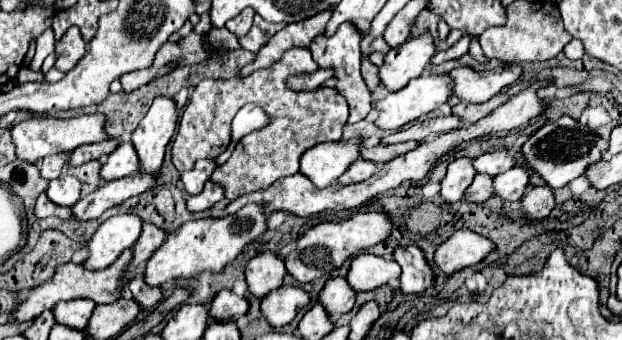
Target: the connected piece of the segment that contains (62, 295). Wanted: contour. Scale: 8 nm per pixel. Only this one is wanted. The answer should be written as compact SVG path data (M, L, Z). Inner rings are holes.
M132 248L126 249L118 259L104 270L88 270L82 264L74 264L64 268L64 272L58 272L52 276L52 280L40 284L34 288L34 292L16 308L16 318L20 322L32 320L34 316L40 316L44 310L52 310L60 300L76 300L76 298L90 298L97 304L112 303L123 297L123 291L118 286L120 283L120 272L128 270L128 264L132 262ZM56 302L56 304L54 304Z

